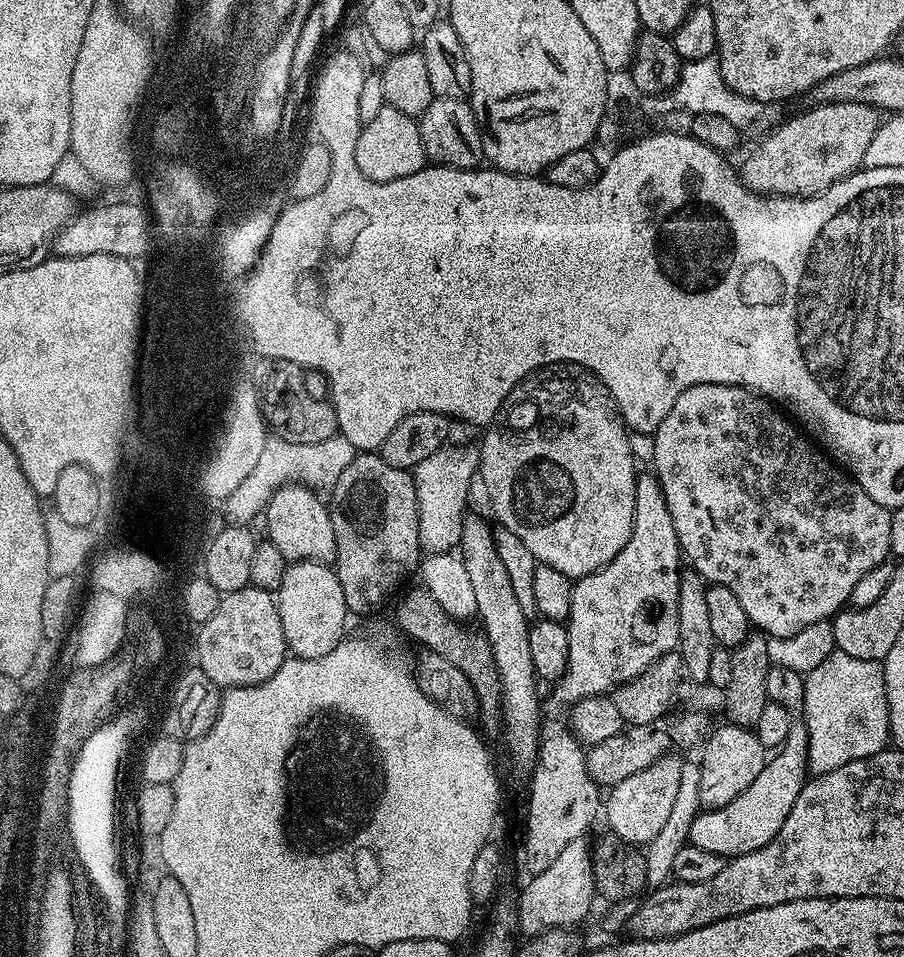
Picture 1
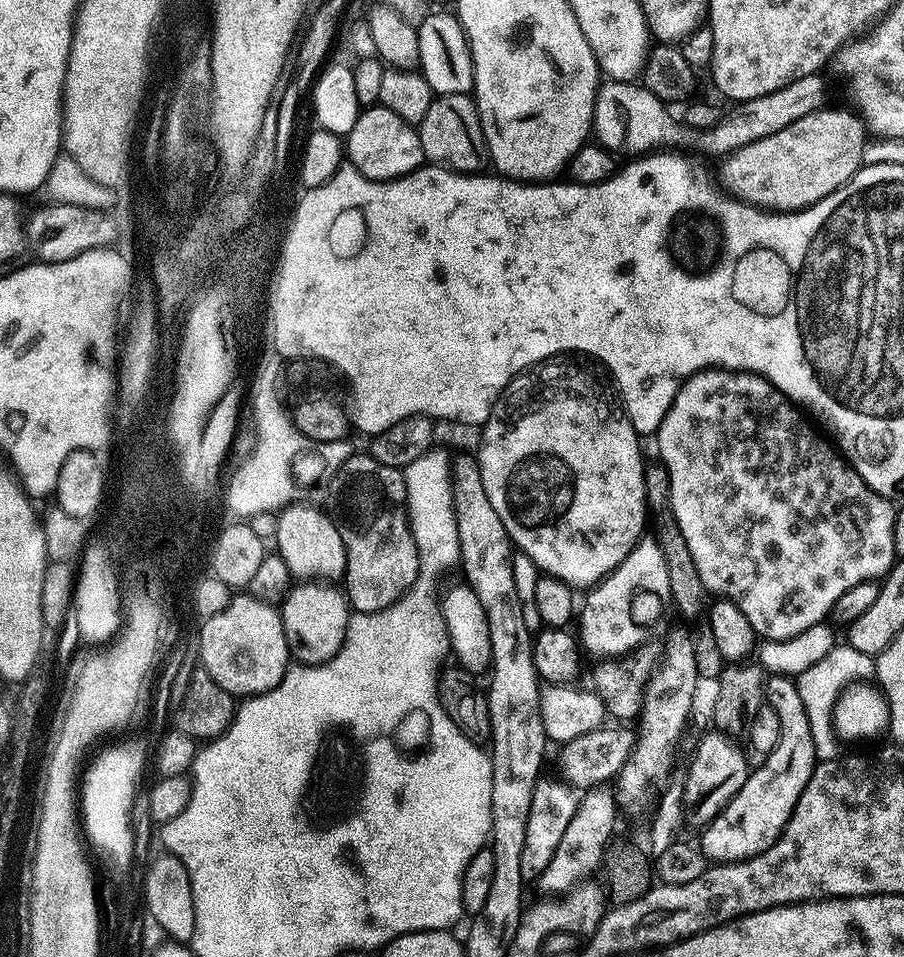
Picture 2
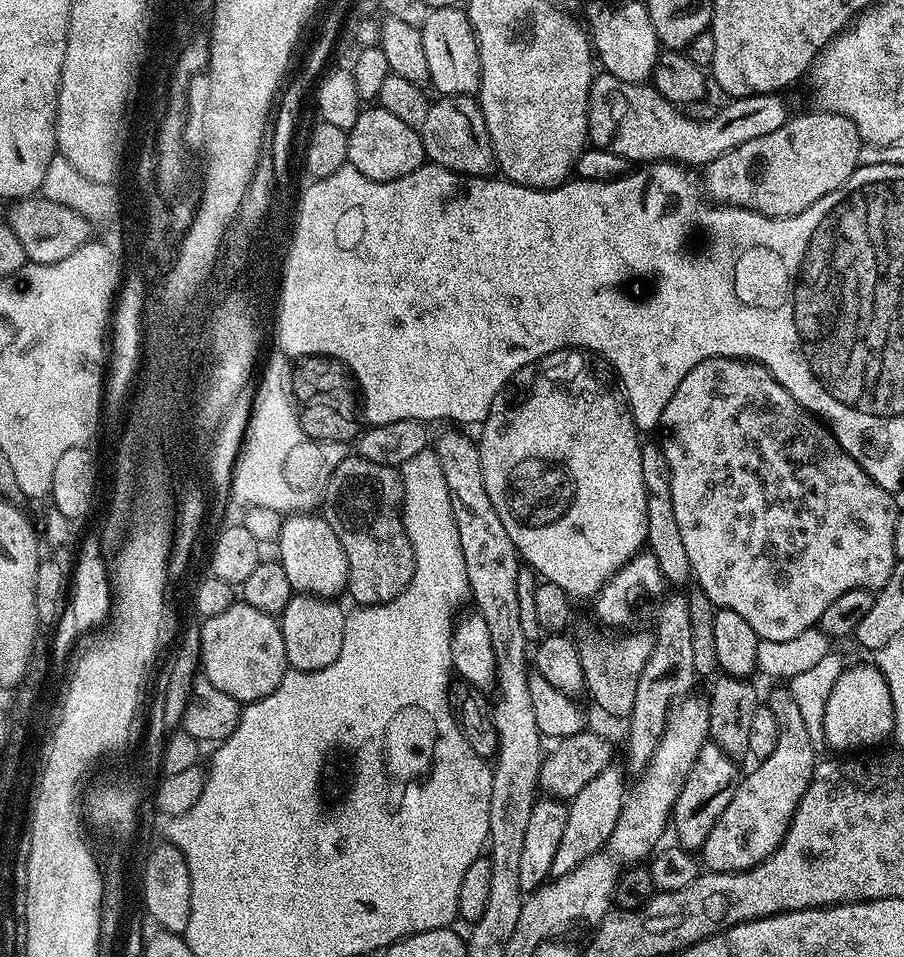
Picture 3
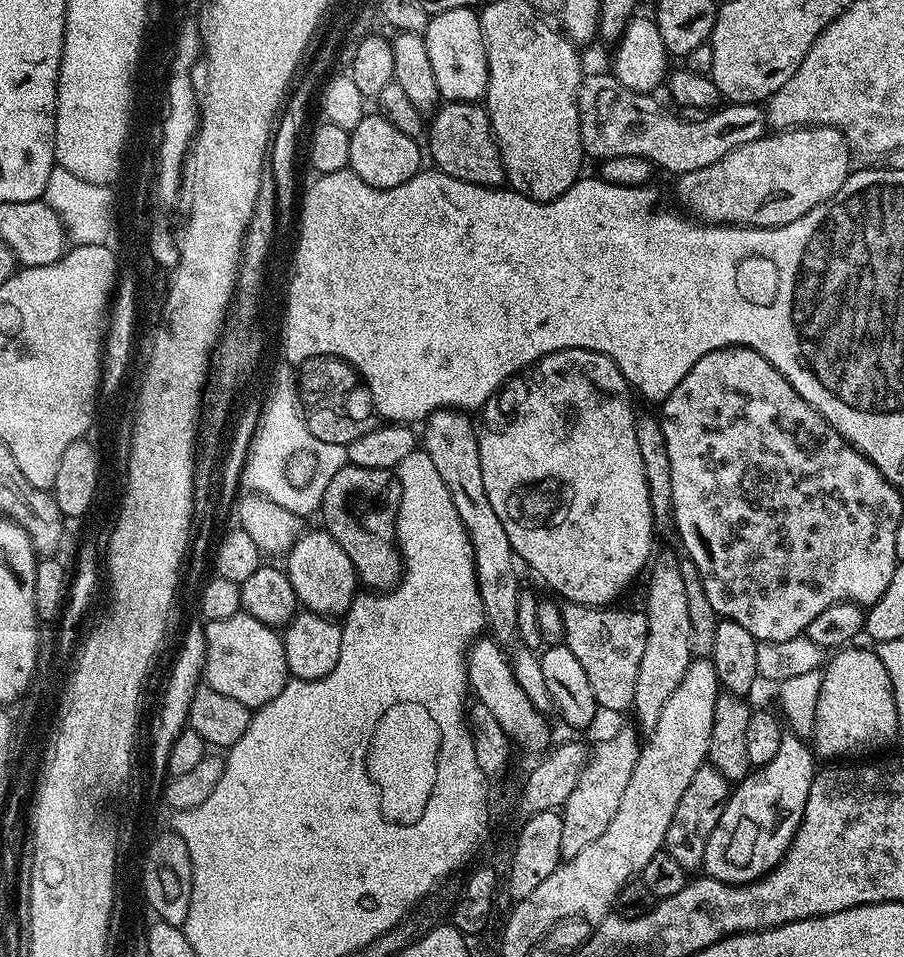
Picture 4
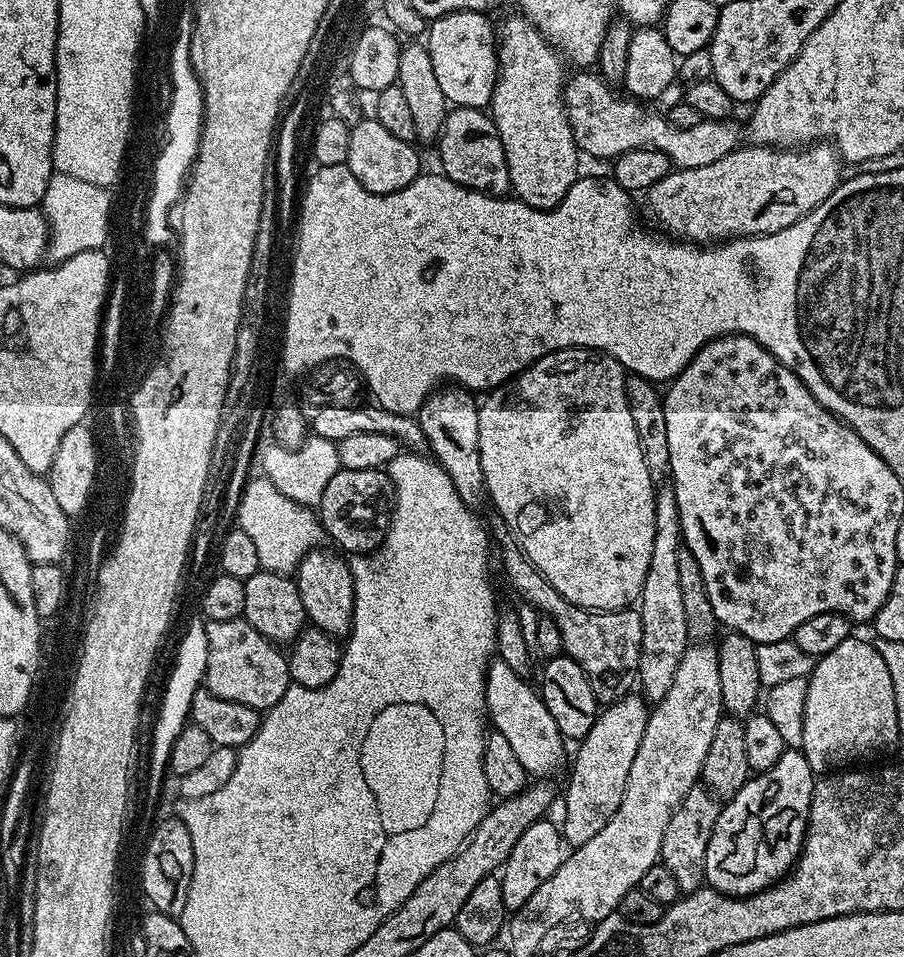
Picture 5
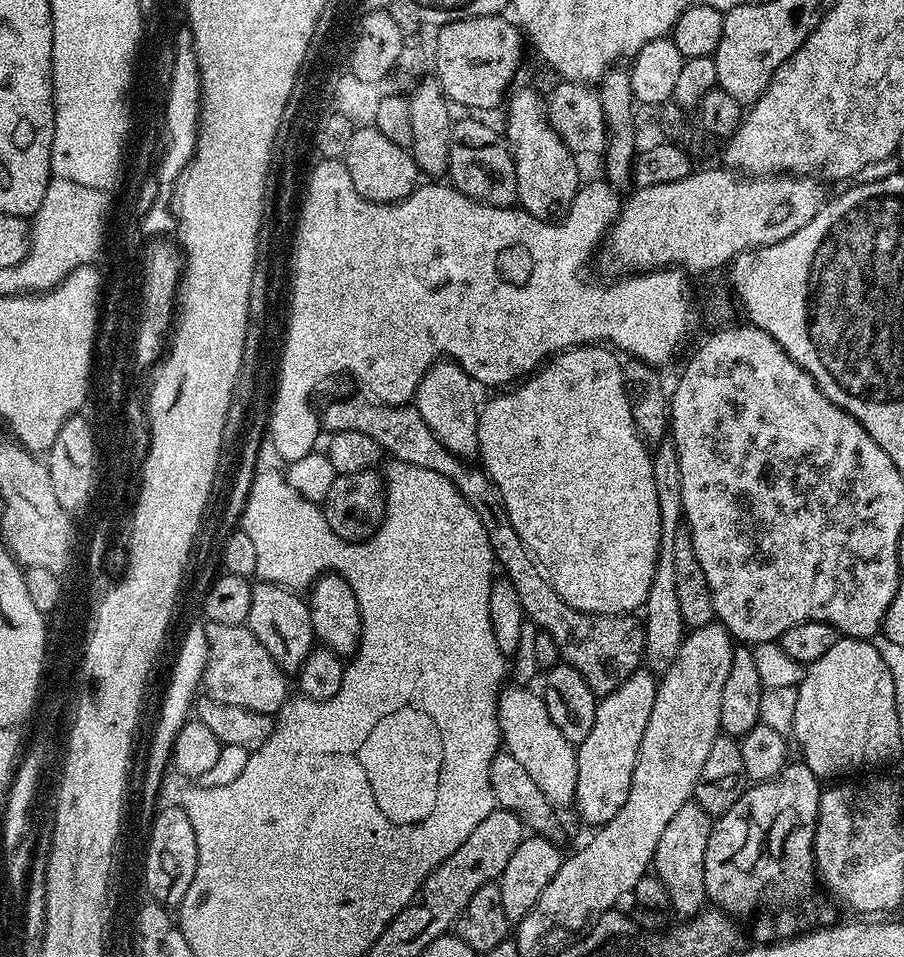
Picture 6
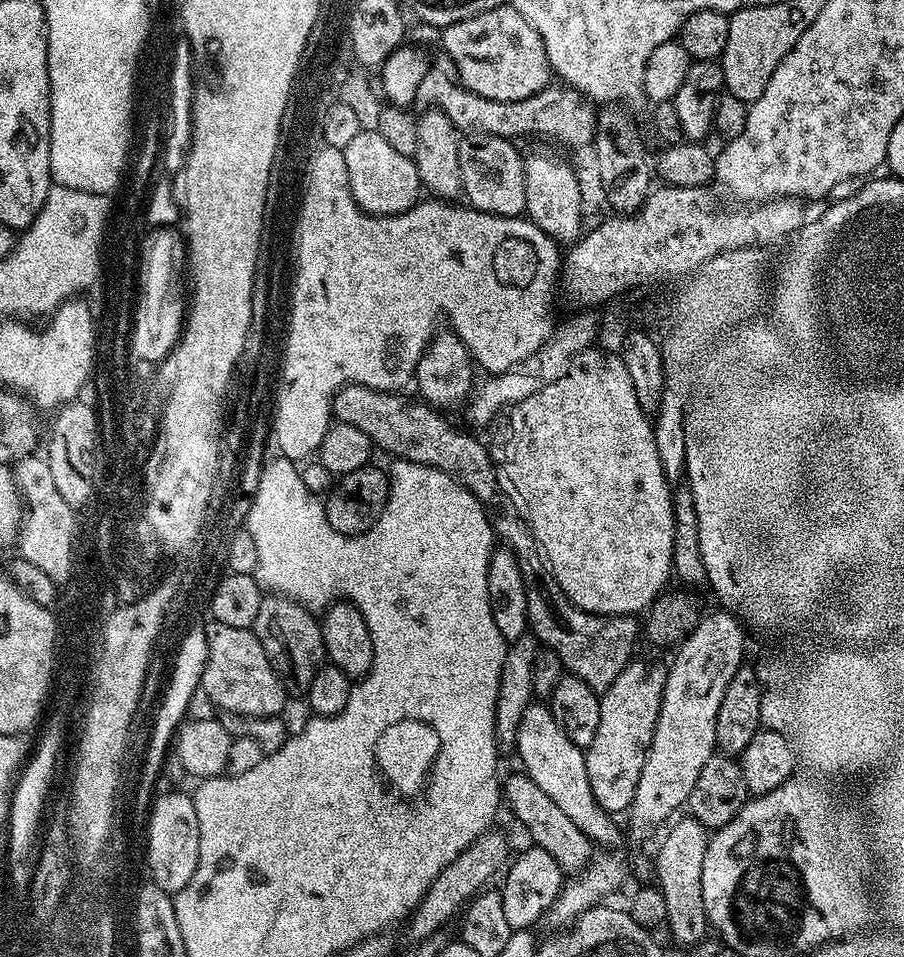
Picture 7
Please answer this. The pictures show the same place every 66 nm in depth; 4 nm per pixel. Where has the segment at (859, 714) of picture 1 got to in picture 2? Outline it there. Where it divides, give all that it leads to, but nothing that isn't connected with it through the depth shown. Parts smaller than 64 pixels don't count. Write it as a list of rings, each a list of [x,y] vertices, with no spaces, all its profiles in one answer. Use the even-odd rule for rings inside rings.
[[[840,642],[832,647],[824,658],[815,662],[814,666],[803,670],[795,677],[798,694],[802,697],[802,706],[806,706],[806,718],[810,718],[810,734],[814,738],[814,750],[820,760],[835,760],[838,756],[838,751],[836,752],[838,737],[832,720],[835,717],[834,708],[841,694],[857,682],[867,681],[873,672],[873,657],[862,654],[862,650],[854,650],[846,642]]]

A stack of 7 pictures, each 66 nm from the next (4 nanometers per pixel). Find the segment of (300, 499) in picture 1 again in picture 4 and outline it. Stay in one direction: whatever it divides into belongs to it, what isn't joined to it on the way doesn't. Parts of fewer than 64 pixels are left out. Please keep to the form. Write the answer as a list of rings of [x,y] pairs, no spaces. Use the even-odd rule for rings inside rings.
[[[327,530],[319,531],[301,531],[288,549],[286,571],[290,586],[294,586],[297,601],[307,611],[317,612],[320,616],[329,618],[343,618],[352,609],[352,601],[358,595],[358,573],[346,550],[342,550],[342,546],[334,542]]]

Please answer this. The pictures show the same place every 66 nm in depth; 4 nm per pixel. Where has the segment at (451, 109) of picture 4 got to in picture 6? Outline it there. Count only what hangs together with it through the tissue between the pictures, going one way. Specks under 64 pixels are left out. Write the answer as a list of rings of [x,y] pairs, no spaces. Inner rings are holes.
[[[457,119],[453,123],[446,176],[452,187],[483,204],[498,206],[499,208],[511,208],[518,201],[518,178],[514,174],[514,158],[508,149],[507,139],[501,133],[499,136],[490,125],[483,124],[480,120]]]

